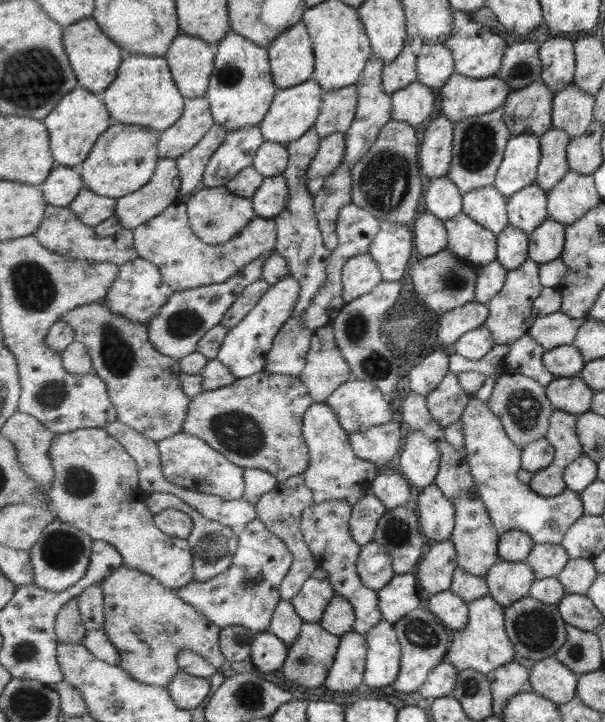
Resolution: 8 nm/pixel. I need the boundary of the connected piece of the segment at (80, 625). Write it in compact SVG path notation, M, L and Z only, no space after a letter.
M78 598L72 599L61 610L56 618L56 633L61 643L82 644L88 629L80 611Z

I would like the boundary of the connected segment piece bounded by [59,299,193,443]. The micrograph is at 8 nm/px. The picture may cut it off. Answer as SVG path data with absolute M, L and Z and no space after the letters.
M104 299L85 304L65 314L59 322L69 324L75 330L76 341L85 344L85 348L92 356L95 374L108 385L109 396L112 397L113 404L116 405L119 421L128 424L131 428L147 436L149 440L157 443L184 430L190 409L189 405L193 398L187 396L184 389L181 388L182 368L180 360L165 356L164 353L155 348L151 342L147 326L113 313L113 310L105 305Z

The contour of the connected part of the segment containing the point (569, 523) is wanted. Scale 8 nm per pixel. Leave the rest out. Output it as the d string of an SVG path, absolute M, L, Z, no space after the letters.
M472 398L460 421L465 436L465 460L472 465L475 487L500 534L519 530L529 533L536 544L562 544L568 530L585 515L580 492L567 486L559 496L543 496L525 484L519 477L519 471L523 468L524 448L509 439L500 417L485 401Z

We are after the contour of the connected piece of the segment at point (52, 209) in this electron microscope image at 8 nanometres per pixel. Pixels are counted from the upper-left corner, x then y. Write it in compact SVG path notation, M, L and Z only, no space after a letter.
M48 205L45 218L34 235L41 244L45 245L45 248L75 260L124 265L139 257L135 246L134 231L123 227L123 230L116 235L101 238L94 227L85 224L69 207Z

